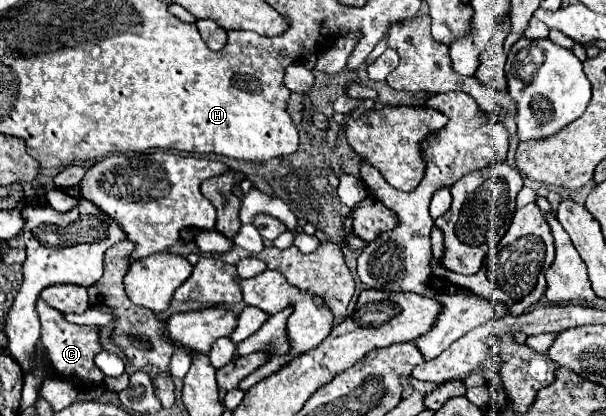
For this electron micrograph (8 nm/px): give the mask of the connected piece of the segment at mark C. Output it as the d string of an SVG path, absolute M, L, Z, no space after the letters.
M38 301L36 313L40 317L40 339L50 353L50 369L54 375L74 377L82 383L98 385L104 381L104 373L94 365L94 357L102 351L98 343L98 329L96 327L78 327L68 323L60 311L52 309L44 301Z

